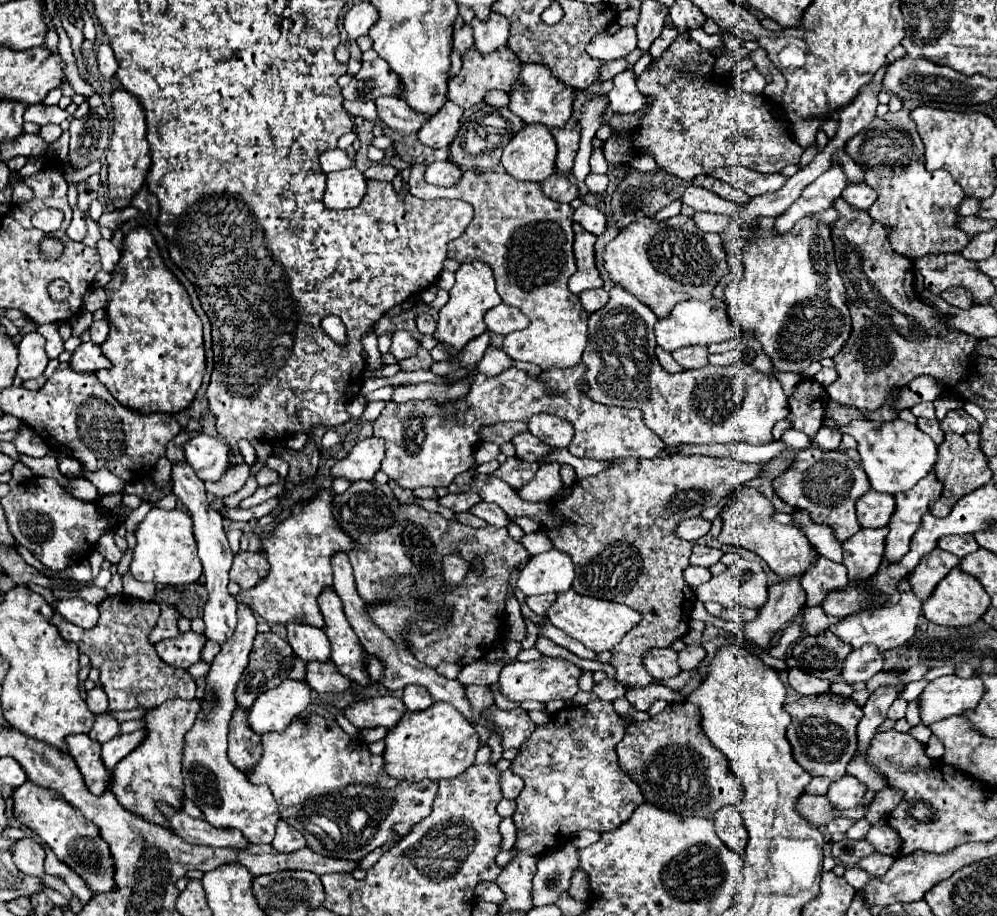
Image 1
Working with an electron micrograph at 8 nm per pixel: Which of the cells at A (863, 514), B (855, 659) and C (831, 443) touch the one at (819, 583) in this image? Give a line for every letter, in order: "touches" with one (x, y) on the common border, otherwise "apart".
A: apart
B: apart
C: apart

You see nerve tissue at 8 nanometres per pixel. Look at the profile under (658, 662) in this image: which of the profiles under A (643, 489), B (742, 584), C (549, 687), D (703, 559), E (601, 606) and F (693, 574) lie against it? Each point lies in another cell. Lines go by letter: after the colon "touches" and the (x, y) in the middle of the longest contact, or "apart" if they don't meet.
A: touches (642, 657)
B: apart
C: apart
D: apart
E: apart
F: apart

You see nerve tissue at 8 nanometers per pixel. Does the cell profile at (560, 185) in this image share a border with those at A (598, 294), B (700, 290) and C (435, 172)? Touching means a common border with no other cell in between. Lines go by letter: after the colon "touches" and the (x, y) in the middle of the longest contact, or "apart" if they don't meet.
A: apart
B: apart
C: apart

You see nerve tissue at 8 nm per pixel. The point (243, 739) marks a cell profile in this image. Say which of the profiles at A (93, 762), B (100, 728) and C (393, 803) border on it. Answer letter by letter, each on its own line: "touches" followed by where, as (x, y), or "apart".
A: apart
B: apart
C: touches (260, 755)

